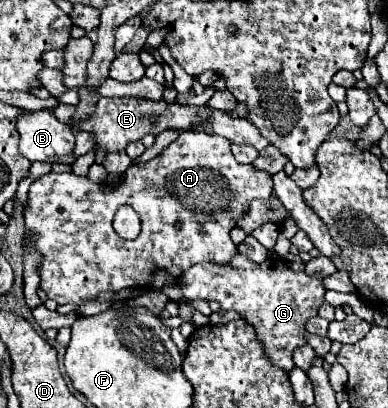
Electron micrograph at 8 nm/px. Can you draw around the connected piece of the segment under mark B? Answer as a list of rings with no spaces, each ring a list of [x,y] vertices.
[[[51,108],[21,112],[21,118],[17,118],[17,132],[21,156],[27,160],[41,160],[49,164],[75,162],[75,134],[69,124],[55,118]]]

